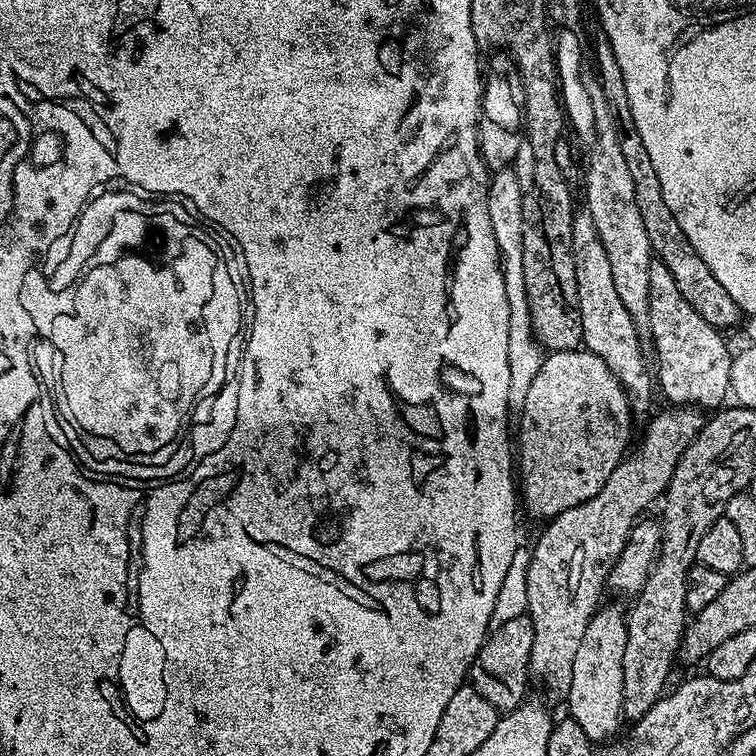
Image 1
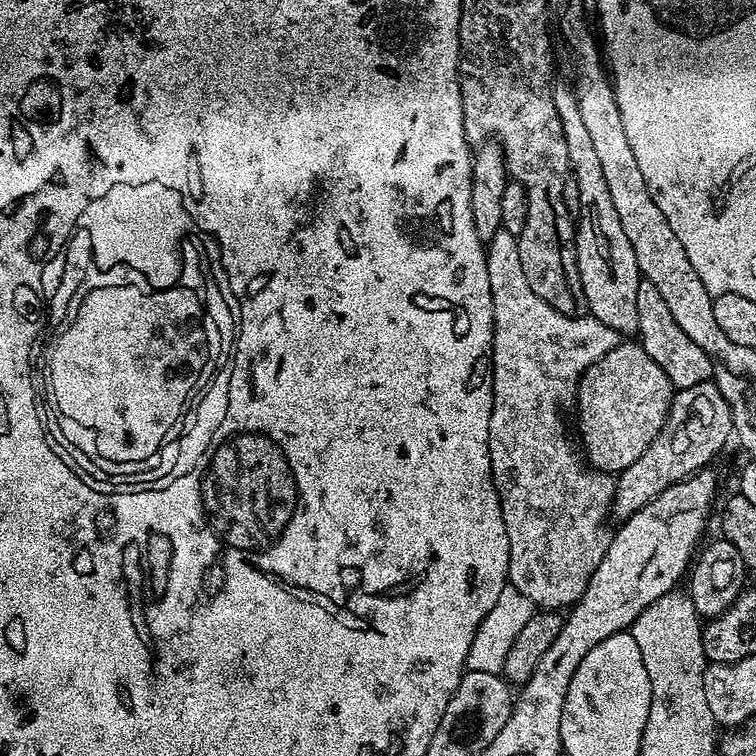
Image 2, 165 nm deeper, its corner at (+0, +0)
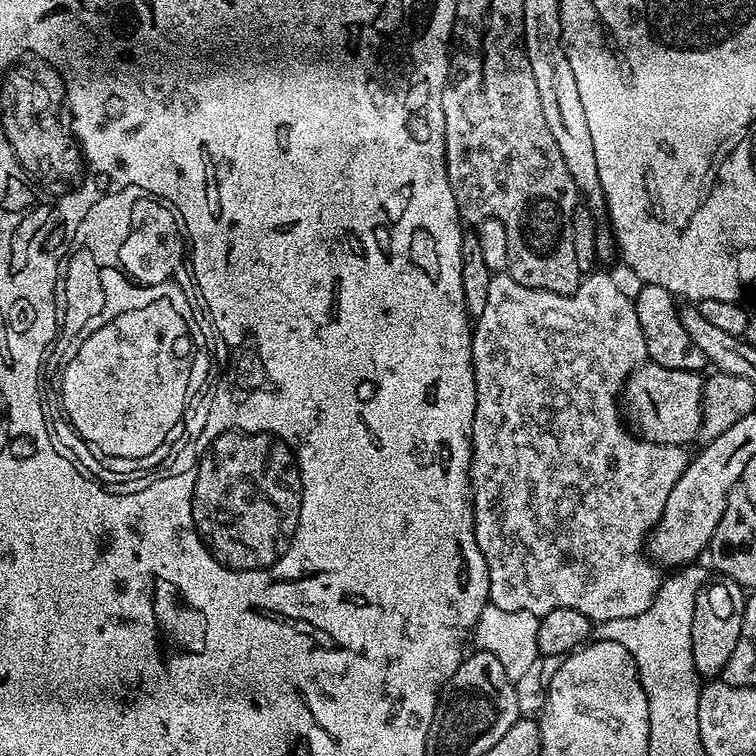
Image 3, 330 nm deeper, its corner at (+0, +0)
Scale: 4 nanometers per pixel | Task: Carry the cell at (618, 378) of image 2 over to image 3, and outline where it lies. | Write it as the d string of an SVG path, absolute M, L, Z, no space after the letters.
M645 362L628 376L622 393L622 408L631 427L645 440L655 444L688 446L700 435L704 413L705 377L690 370L670 370Z

